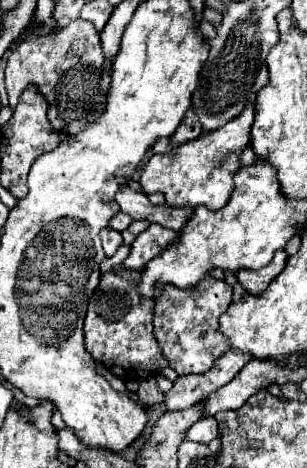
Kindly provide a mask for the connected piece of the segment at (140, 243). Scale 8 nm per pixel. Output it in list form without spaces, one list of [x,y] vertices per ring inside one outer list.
[[[152,223],[144,233],[136,237],[132,243],[132,251],[124,261],[126,269],[142,269],[150,259],[160,255],[170,243],[178,239],[178,233],[172,229],[166,229],[162,225]]]

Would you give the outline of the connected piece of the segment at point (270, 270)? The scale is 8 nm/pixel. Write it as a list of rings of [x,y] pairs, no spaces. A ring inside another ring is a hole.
[[[282,249],[282,251],[278,251],[278,253],[274,255],[274,259],[270,261],[270,265],[262,267],[262,269],[258,269],[258,271],[242,269],[242,271],[236,273],[236,279],[238,279],[238,283],[244,285],[244,289],[246,289],[248,293],[262,293],[262,291],[270,285],[270,281],[272,281],[276,275],[282,273],[282,269],[284,269],[284,265],[286,265],[286,259],[288,259],[288,255],[286,255],[286,251]]]

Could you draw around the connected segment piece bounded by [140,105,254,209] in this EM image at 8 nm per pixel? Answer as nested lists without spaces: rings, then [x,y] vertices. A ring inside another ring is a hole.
[[[246,105],[242,115],[234,117],[234,121],[228,121],[222,129],[218,129],[214,133],[202,133],[198,139],[192,139],[188,143],[178,145],[168,155],[152,155],[152,159],[142,169],[142,175],[140,175],[142,191],[144,193],[164,193],[166,203],[174,205],[174,207],[182,207],[182,205],[186,205],[186,207],[206,205],[208,209],[222,209],[228,203],[228,199],[232,195],[232,189],[234,189],[232,177],[240,169],[240,153],[252,141],[252,137],[250,137],[252,123],[254,123],[254,105]]]

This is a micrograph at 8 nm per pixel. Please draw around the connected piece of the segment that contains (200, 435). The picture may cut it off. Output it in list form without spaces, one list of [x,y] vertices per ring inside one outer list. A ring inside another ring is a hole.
[[[204,417],[202,421],[194,423],[192,429],[188,429],[186,433],[186,441],[196,441],[196,443],[210,443],[212,439],[216,439],[218,433],[218,423],[214,417]]]

